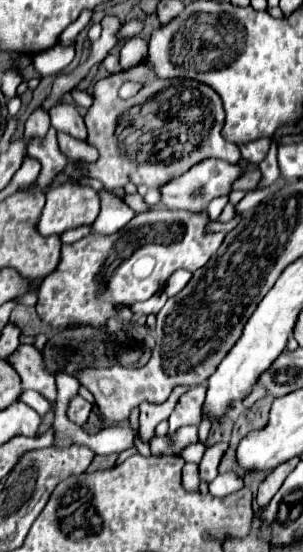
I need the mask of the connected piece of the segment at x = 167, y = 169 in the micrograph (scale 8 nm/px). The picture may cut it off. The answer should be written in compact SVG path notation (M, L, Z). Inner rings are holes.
M143 64L127 70L125 76L145 80L145 88L131 104L121 104L117 98L109 102L105 98L107 92L119 92L123 76L109 76L95 84L95 102L85 116L85 124L89 132L87 142L95 146L101 156L95 164L81 164L89 170L91 178L101 180L109 190L123 188L129 182L135 186L145 184L161 188L167 180L181 176L201 160L221 158L229 164L241 160L237 144L221 138L223 104L213 88L195 80L151 80ZM193 120L195 130L191 130ZM199 134L203 134L203 138Z

